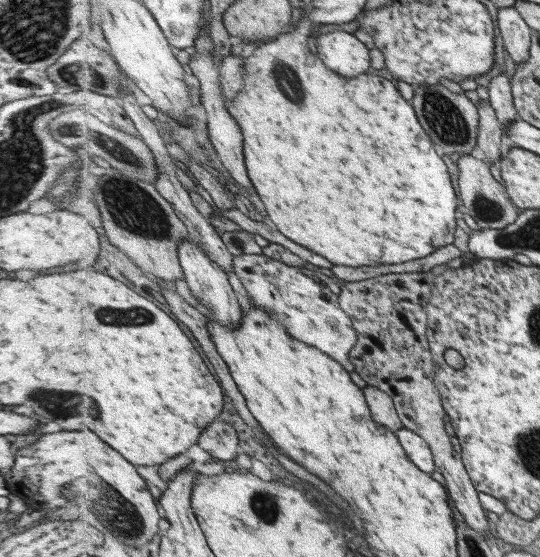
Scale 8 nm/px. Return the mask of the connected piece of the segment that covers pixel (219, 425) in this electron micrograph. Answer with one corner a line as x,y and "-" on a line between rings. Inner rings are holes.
219,420
201,434
200,448
205,450
213,460
235,460
237,454
241,452
239,447
239,434
231,424

